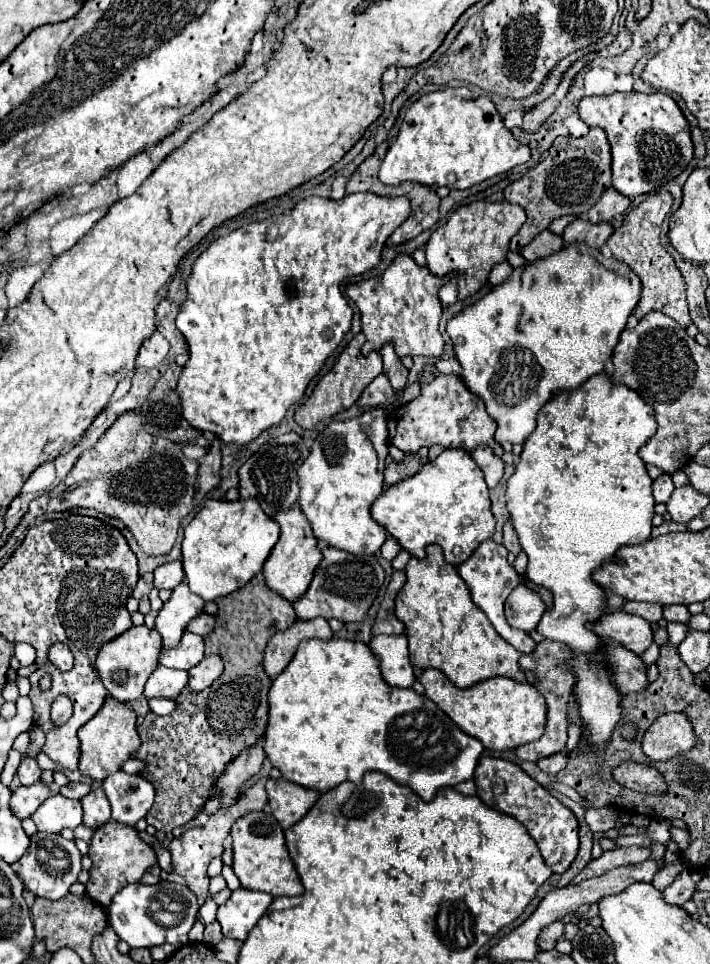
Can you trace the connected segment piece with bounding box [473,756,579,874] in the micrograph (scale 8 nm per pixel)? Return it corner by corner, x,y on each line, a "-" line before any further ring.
483,756
479,760
473,780
477,784
477,796
483,804
519,820
527,828
529,836
537,842
543,860
551,866
553,872
563,874
571,866
579,850
579,826
573,812
555,796
551,796
549,790
537,784
517,764
491,756

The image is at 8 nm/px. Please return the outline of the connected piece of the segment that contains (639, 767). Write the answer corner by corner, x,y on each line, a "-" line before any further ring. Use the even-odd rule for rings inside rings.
623,762
613,770
613,780
625,788
645,792
645,794
665,794
667,784
659,770
651,764
639,764
639,762

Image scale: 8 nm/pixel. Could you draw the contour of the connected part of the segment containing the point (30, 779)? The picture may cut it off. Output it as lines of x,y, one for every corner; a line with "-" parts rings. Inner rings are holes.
21,762
19,770
17,770
17,776
19,776
23,786
31,786
31,784
41,780
41,772
43,770
37,766
37,762

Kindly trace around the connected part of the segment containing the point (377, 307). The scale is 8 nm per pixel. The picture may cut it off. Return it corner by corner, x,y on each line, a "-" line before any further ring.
399,254
379,278
351,284
347,288
347,296
361,312
361,332
367,338
363,354
367,356
369,352
379,350
385,342
393,342
399,356
439,358
443,352
443,338
439,332
443,308
437,296
441,286
443,280
431,274
429,268
417,266
409,254

